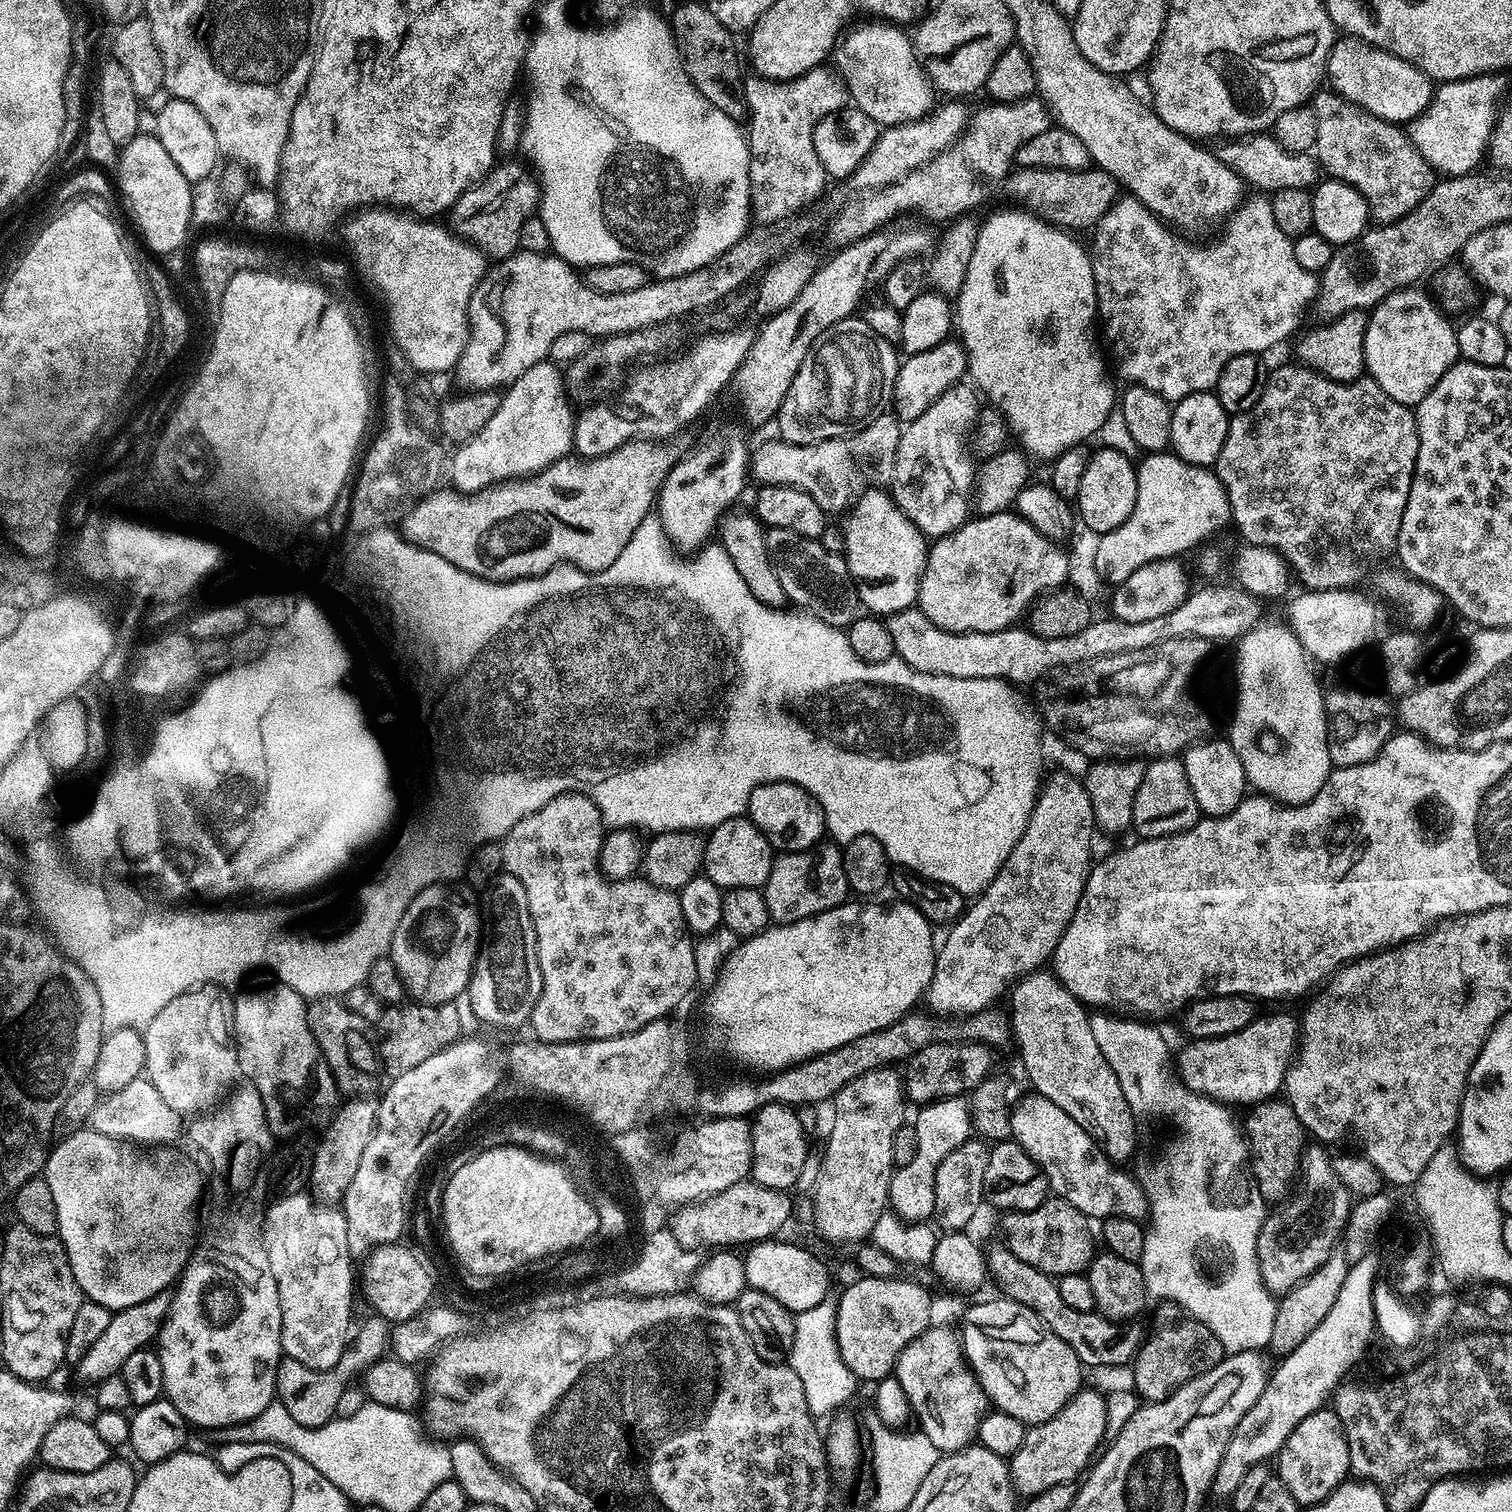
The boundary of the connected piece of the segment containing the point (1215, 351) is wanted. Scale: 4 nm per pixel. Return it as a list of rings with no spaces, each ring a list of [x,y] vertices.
[[[1131,194],[1121,195],[1097,222],[1091,233],[1090,255],[1098,324],[1107,355],[1110,360],[1112,355],[1124,382],[1146,386],[1164,400],[1175,402],[1195,392],[1213,391],[1230,358],[1247,352],[1264,354],[1287,336],[1297,335],[1296,327],[1318,293],[1317,273],[1302,270],[1294,258],[1293,237],[1278,230],[1267,195],[1247,199],[1228,223],[1224,237],[1210,250],[1190,248],[1170,236],[1169,229]]]

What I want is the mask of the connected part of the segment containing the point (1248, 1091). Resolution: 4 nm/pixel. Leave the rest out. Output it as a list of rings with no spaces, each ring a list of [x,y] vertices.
[[[1272,1012],[1269,1016],[1257,1015],[1252,1023],[1234,1034],[1226,1034],[1213,1040],[1192,1040],[1178,1052],[1178,1074],[1188,1088],[1203,1093],[1211,1100],[1218,1100],[1225,1106],[1244,1104],[1251,1106],[1261,1100],[1273,1099],[1283,1089],[1284,1079],[1289,1068],[1293,1067],[1294,1057],[1298,1052],[1298,1041],[1302,1036],[1302,1028],[1292,1016],[1284,1012]]]

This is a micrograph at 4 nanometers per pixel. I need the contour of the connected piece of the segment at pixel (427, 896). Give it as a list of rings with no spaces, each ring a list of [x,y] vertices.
[[[451,883],[431,884],[422,889],[406,906],[406,914],[398,922],[398,930],[394,930],[390,959],[392,965],[399,970],[400,977],[407,991],[412,992],[422,1004],[450,1004],[459,1001],[468,991],[472,981],[472,972],[476,968],[476,958],[482,947],[482,908],[475,904],[462,889]]]

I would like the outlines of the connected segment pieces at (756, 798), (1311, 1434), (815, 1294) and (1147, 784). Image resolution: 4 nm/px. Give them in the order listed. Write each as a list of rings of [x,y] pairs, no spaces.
[[[789,780],[759,784],[754,794],[750,794],[746,816],[760,828],[760,833],[780,854],[815,849],[826,836],[822,806],[801,784],[792,784]]]
[[[1325,1406],[1302,1418],[1302,1422],[1294,1426],[1294,1434],[1290,1434],[1290,1438],[1286,1438],[1280,1447],[1279,1460],[1280,1480],[1286,1482],[1290,1494],[1294,1494],[1301,1506],[1322,1502],[1339,1484],[1345,1483],[1350,1476],[1350,1450],[1346,1446],[1346,1434],[1336,1411]]]
[[[781,1238],[764,1240],[747,1249],[744,1256],[746,1282],[749,1288],[770,1294],[793,1314],[810,1310],[828,1300],[828,1268],[800,1244],[787,1244]]]
[[[1173,754],[1155,757],[1151,763],[1149,768],[1143,769],[1142,786],[1138,786],[1138,794],[1134,794],[1132,815],[1135,835],[1146,840],[1184,832],[1194,827],[1202,816],[1198,802],[1194,802],[1194,790],[1190,790],[1190,778],[1186,778],[1183,759]]]

